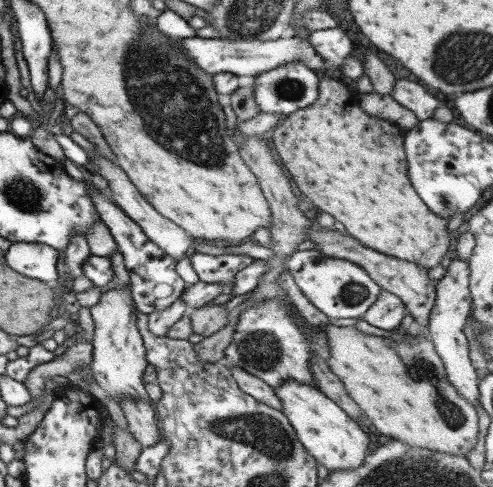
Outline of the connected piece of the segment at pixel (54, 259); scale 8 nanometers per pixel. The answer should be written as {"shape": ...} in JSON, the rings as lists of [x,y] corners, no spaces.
{"shape":[[[12,243],[5,251],[8,266],[24,276],[53,284],[58,279],[59,250],[40,243]]]}

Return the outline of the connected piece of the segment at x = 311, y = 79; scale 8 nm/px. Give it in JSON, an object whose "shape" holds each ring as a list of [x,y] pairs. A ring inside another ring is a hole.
{"shape":[[[293,60],[254,76],[253,95],[258,103],[259,112],[271,112],[287,116],[298,109],[305,109],[318,96],[320,78],[317,72],[308,68],[302,61]]]}

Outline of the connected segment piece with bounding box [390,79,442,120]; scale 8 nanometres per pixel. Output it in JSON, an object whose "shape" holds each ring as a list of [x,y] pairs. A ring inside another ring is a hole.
{"shape":[[[407,79],[396,80],[391,97],[404,108],[411,110],[419,120],[432,118],[434,110],[442,104],[422,85]]]}

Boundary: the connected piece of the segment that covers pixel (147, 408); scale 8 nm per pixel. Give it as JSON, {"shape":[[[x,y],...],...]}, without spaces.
{"shape":[[[122,399],[121,408],[128,424],[127,430],[143,448],[154,446],[161,440],[156,414],[154,414],[154,405],[151,401]]]}

